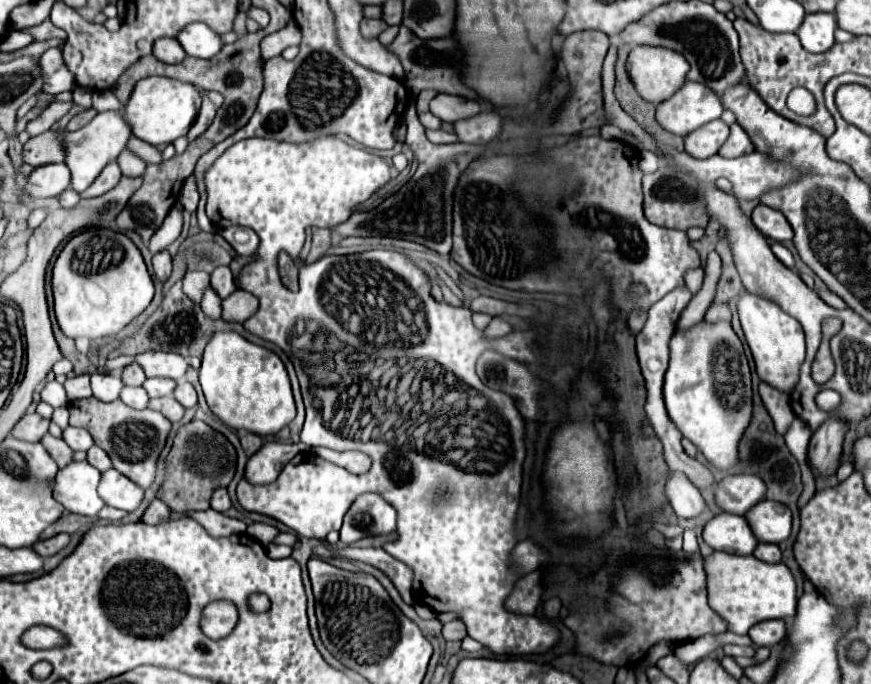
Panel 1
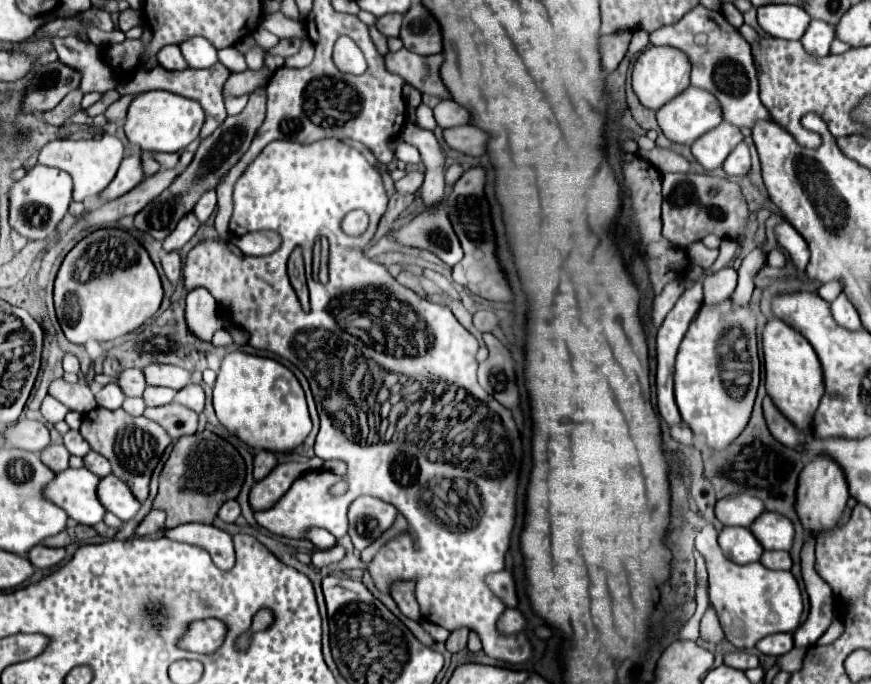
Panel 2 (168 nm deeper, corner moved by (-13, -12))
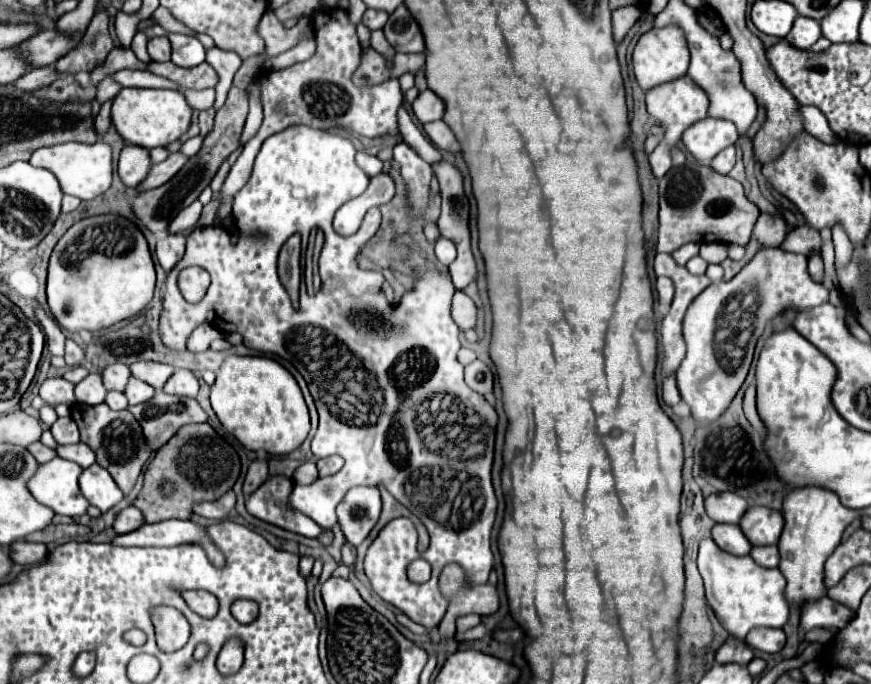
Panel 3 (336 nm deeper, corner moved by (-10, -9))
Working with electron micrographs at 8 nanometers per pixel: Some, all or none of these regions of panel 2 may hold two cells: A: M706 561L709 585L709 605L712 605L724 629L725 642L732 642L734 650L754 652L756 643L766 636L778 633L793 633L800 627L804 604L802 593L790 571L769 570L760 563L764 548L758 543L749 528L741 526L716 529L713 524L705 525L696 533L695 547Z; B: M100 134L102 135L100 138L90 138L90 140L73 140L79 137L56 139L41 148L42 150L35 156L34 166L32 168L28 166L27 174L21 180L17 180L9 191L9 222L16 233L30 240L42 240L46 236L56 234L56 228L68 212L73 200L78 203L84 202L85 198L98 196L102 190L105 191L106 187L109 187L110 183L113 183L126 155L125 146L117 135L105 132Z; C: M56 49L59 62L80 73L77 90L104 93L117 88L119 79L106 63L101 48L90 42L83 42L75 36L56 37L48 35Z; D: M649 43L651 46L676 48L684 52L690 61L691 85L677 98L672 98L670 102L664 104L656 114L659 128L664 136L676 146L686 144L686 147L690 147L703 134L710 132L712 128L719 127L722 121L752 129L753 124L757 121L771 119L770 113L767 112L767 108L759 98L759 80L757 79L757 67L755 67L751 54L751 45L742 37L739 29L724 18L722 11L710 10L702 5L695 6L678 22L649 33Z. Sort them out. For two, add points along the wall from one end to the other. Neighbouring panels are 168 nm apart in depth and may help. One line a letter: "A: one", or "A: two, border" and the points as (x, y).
A: two, border (719, 530), (716, 541), (721, 551), (729, 559), (739, 564), (759, 561)
B: two, border (35, 162), (58, 167), (65, 171), (73, 183), (73, 199)
C: one
D: two, border (691, 85), (701, 87), (714, 96), (719, 103), (724, 120)

